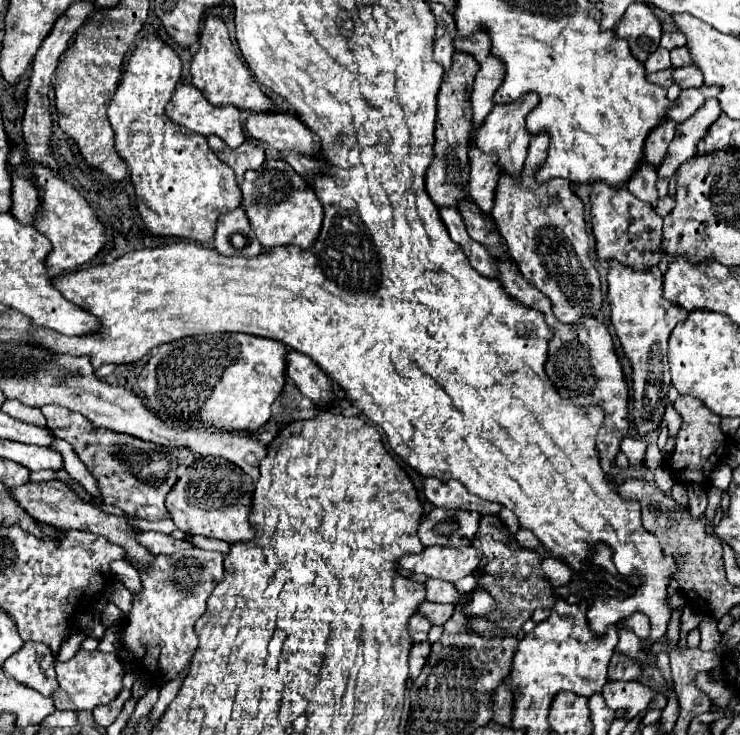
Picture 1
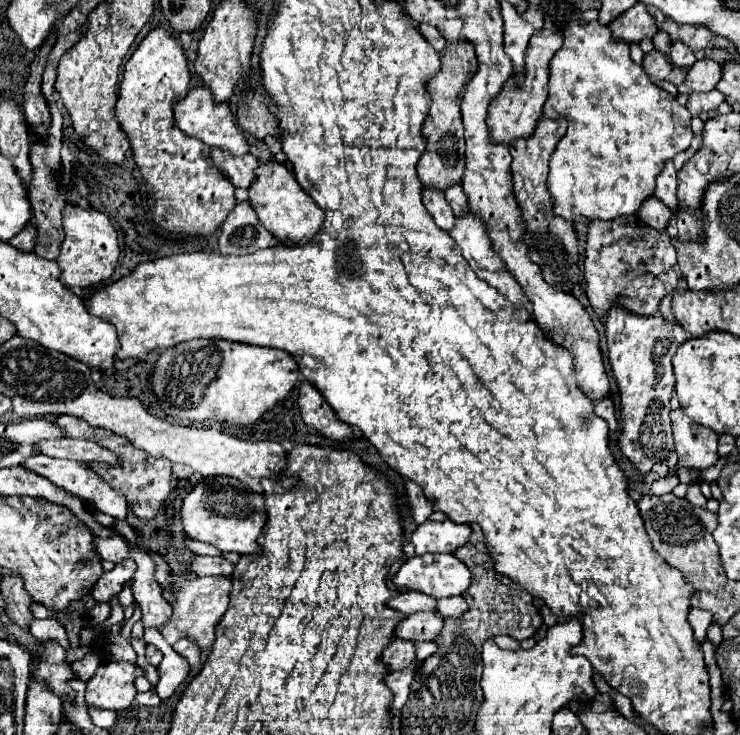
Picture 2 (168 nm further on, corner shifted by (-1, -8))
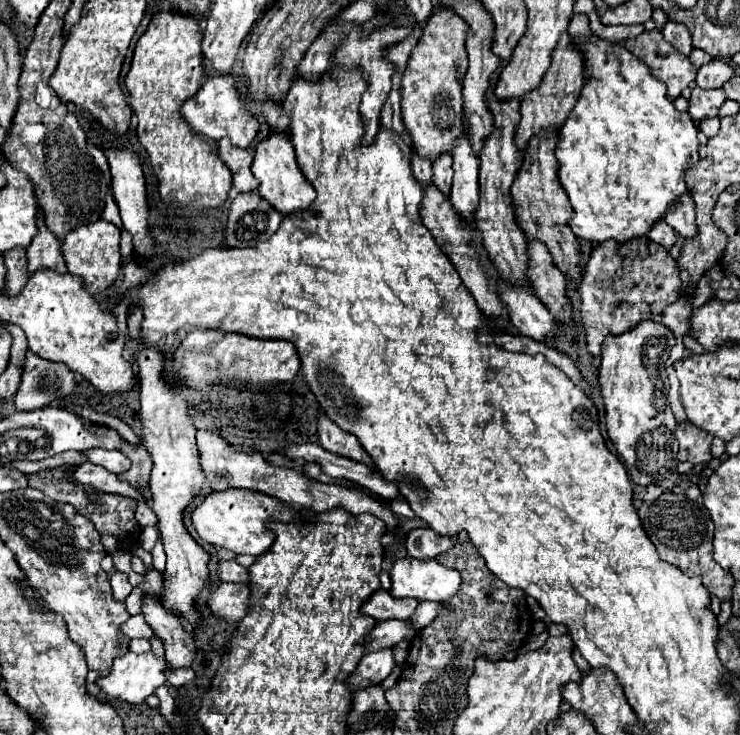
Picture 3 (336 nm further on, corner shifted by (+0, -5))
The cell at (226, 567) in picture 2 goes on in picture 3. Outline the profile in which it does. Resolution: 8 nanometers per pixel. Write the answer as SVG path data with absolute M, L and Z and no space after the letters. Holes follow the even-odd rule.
M219 561L217 563L217 573L221 581L235 581L235 583L245 583L247 581L247 569L241 567L235 561Z

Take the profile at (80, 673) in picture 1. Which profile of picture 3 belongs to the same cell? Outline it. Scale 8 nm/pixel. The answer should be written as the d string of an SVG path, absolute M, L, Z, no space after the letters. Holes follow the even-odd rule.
M127 651L125 655L113 661L109 675L103 677L105 697L127 701L127 703L143 703L159 685L165 683L165 659L155 657L151 651L137 655Z

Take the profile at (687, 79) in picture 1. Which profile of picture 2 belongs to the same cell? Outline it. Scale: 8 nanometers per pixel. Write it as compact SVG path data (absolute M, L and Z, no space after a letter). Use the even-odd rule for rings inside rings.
M704 58L690 68L686 76L686 86L692 88L694 92L710 92L710 88L712 90L716 88L720 78L722 78L722 66L714 60Z

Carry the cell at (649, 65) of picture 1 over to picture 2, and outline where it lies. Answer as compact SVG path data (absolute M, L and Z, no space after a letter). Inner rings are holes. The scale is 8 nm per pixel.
M652 50L650 54L644 56L642 68L646 70L648 78L654 84L658 84L662 80L666 80L666 82L678 82L678 78L680 78L680 70L658 50Z

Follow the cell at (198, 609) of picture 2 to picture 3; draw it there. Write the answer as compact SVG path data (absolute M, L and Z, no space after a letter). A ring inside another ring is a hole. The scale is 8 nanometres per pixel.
M219 583L219 587L209 595L209 611L217 621L235 623L247 615L249 587L245 583Z

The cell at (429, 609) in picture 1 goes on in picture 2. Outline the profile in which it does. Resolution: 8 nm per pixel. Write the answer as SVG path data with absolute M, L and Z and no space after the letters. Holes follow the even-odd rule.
M434 612L410 614L394 628L394 636L402 640L410 640L410 642L434 640L434 636L440 634L442 626L444 626L442 618Z

